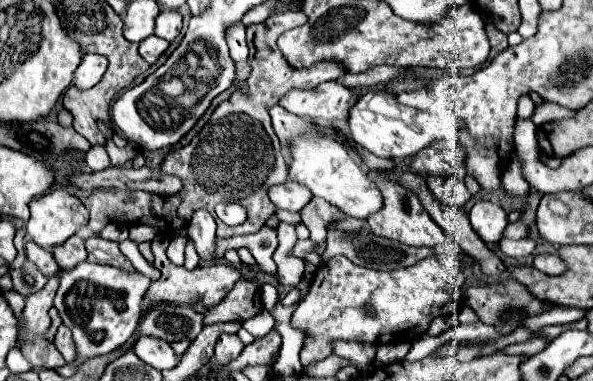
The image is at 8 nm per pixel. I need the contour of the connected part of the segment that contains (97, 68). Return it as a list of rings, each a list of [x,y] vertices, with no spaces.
[[[87,53],[75,71],[73,85],[77,89],[91,89],[93,85],[97,85],[101,81],[105,69],[107,69],[107,59],[103,55]]]

